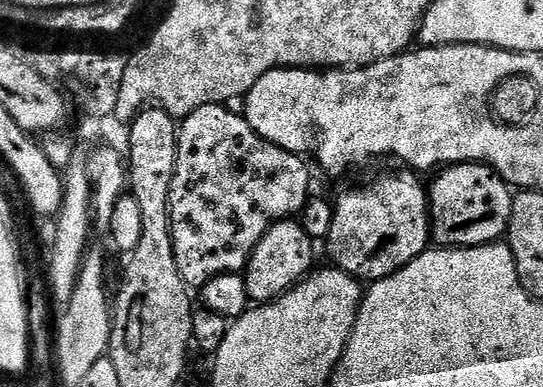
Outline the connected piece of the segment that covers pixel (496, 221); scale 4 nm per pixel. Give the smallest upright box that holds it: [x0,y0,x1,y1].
[426,162,513,248]

